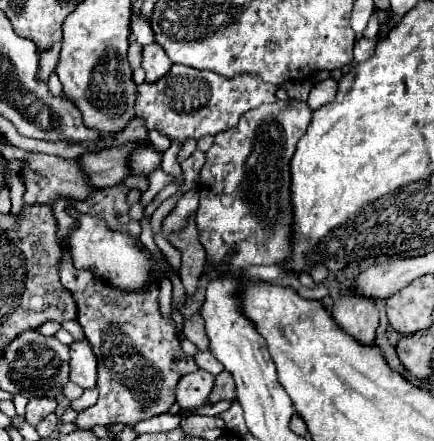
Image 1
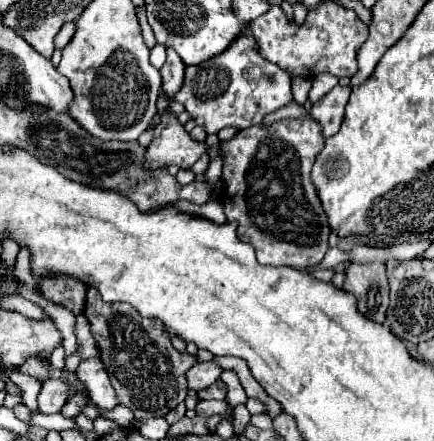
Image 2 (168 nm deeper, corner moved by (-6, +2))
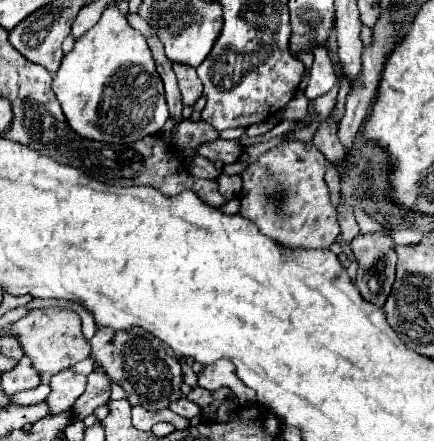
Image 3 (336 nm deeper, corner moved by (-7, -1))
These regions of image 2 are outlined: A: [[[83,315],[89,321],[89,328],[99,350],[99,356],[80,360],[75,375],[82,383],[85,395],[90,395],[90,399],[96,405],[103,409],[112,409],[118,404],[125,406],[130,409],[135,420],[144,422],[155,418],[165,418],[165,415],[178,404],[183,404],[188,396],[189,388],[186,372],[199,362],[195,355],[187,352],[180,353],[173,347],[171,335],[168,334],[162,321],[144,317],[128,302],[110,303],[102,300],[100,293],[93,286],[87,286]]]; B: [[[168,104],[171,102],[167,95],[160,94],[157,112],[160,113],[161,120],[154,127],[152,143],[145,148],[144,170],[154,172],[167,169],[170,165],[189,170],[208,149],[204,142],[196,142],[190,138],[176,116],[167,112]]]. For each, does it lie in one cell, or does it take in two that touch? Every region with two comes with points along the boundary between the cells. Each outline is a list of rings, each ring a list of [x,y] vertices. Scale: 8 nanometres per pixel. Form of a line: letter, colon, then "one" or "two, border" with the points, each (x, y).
A: two, border (99, 356), (115, 393), (115, 399), (119, 403)
B: one

